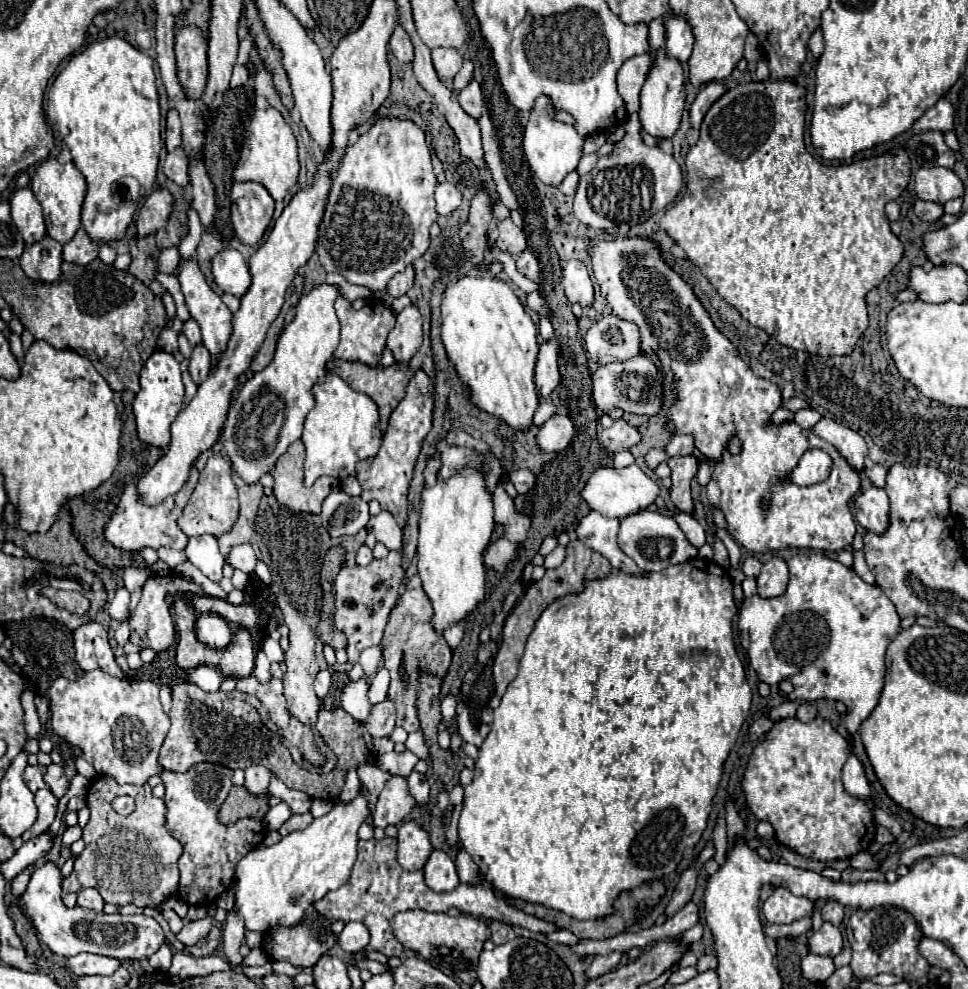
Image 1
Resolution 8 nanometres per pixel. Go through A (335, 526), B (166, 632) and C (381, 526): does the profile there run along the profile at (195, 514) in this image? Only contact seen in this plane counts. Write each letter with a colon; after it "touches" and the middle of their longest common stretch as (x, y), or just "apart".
A: apart
B: apart
C: apart

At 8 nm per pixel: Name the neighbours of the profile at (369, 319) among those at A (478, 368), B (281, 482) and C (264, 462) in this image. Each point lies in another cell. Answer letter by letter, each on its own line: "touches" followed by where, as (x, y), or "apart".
A: apart
B: apart
C: touches (340, 325)

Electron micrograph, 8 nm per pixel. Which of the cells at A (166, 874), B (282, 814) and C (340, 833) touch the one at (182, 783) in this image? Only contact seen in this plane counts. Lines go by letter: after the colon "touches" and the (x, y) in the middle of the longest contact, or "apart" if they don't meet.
A: touches (177, 840)
B: touches (263, 825)
C: touches (240, 860)

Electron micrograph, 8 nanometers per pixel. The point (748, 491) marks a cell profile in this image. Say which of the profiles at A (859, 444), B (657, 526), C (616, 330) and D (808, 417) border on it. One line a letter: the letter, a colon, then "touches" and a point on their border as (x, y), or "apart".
A: touches (837, 451)
B: apart
C: touches (629, 320)
D: touches (802, 426)

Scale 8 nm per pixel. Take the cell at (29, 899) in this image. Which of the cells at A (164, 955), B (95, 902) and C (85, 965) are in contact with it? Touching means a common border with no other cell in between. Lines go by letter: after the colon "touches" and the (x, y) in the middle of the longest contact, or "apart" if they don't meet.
A: touches (155, 951)
B: touches (88, 908)
C: touches (97, 954)

